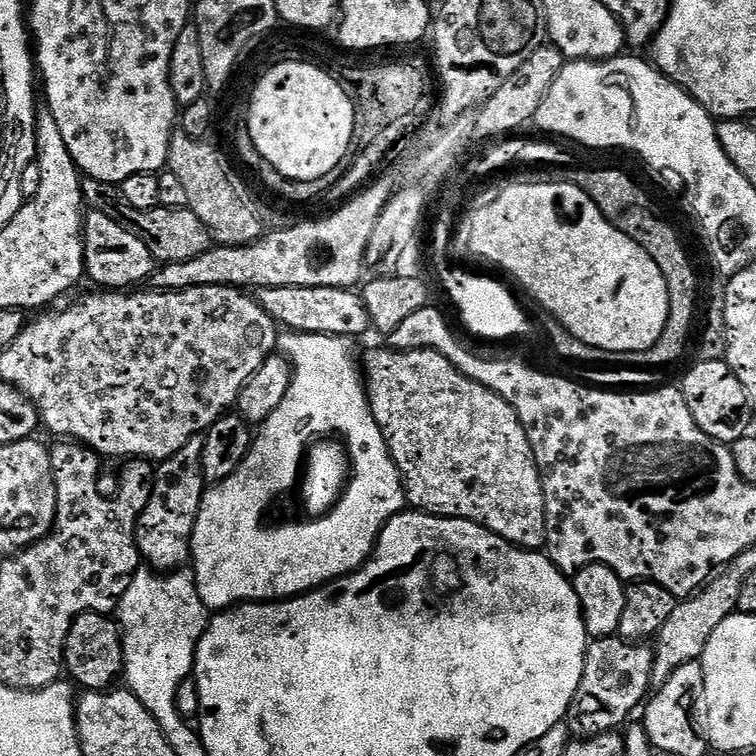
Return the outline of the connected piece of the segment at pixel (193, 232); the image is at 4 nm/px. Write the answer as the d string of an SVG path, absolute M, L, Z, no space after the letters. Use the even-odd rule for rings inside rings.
M82 179L82 194L84 203L98 214L106 214L106 218L118 222L122 230L130 230L134 238L146 242L146 250L160 264L174 262L190 262L190 258L198 258L207 248L213 247L212 236L202 226L202 218L189 208L155 208L154 210L134 210L134 206L124 203L124 196L115 184L107 184L101 180Z

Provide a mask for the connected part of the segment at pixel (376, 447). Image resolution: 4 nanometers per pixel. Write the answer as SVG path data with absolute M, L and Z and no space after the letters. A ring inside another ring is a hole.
M288 330L288 331L285 331L285 332L284 332L284 333L283 333L283 335L281 335L281 336L280 336L280 337L279 337L279 340L278 340L278 348L279 348L279 351L280 351L280 352L281 352L281 353L282 353L282 355L283 355L283 356L284 356L284 357L286 357L286 358L287 358L287 359L288 359L288 362L289 362L289 364L291 364L291 366L292 366L292 381L291 381L291 382L290 382L290 390L286 390L286 398L282 398L282 402L278 402L278 406L277 406L277 407L276 407L276 409L275 409L275 410L274 410L274 411L272 411L272 413L270 413L270 415L268 415L268 416L267 416L267 417L266 417L266 419L265 419L265 420L264 420L264 422L263 422L263 424L261 424L261 425L259 425L259 428L258 428L258 431L257 431L257 432L256 432L256 433L255 433L255 436L254 436L254 439L253 439L253 441L252 441L252 446L251 446L251 448L249 448L249 449L248 449L248 456L247 456L247 457L246 457L246 459L244 459L244 460L243 460L243 461L242 461L242 463L240 463L240 468L239 468L239 470L237 470L237 472L235 472L235 474L233 474L233 475L232 475L232 476L231 476L231 477L230 477L230 479L229 479L229 480L226 480L226 481L224 481L224 483L222 483L222 484L218 484L218 485L215 485L215 487L213 487L213 488L212 488L212 489L211 489L211 492L210 492L210 494L208 494L208 495L205 495L205 497L204 497L204 499L203 499L203 500L201 500L201 501L200 501L200 515L199 515L199 517L198 517L198 519L197 519L197 522L196 522L196 524L195 524L195 525L194 525L194 526L193 526L193 527L192 527L192 538L191 538L191 541L192 541L192 550L191 550L191 553L190 553L190 564L191 564L191 567L192 567L192 568L193 568L193 569L194 569L194 573L195 573L195 578L196 578L196 586L197 586L197 590L198 590L198 594L200 594L200 595L201 595L201 598L202 598L202 602L203 602L203 603L204 603L204 604L205 604L205 606L206 606L206 608L207 608L207 609L209 609L209 610L227 610L227 609L229 609L229 608L231 608L231 607L233 607L233 606L235 606L235 605L237 605L237 604L247 604L247 603L249 603L249 602L271 602L271 601L273 601L273 600L282 600L282 599L285 599L285 598L291 598L291 597L294 597L294 596L303 596L303 595L304 595L304 593L306 593L306 592L311 592L311 591L313 591L313 590L315 590L315 589L318 589L318 588L323 588L323 587L324 587L324 585L325 585L325 584L328 584L328 583L330 583L330 581L331 581L331 580L336 580L336 579L338 579L338 577L339 577L339 576L346 576L346 575L348 575L348 573L349 573L349 572L351 572L351 571L353 571L353 569L355 569L355 568L356 568L356 567L357 567L357 565L359 565L359 564L360 564L360 563L361 563L361 561L363 561L363 560L364 560L364 559L365 559L365 556L366 556L366 554L368 554L368 553L371 553L371 551L372 551L372 549L373 549L373 547L374 547L374 541L375 541L375 539L376 539L376 537L377 537L377 536L379 536L379 535L380 535L380 529L381 529L381 528L383 528L383 527L384 527L384 525L385 525L385 524L387 524L387 522L388 522L388 520L389 520L389 519L390 519L390 517L392 517L392 516L394 516L394 515L396 515L396 513L397 513L397 512L399 512L399 511L401 511L401 509L403 509L403 508L404 508L404 507L405 507L405 504L406 504L406 489L405 489L405 486L404 486L404 482L403 482L403 479L402 479L402 477L401 477L401 475L400 475L400 471L398 471L398 469L397 469L397 468L396 468L396 463L394 463L394 462L393 462L393 460L392 460L392 455L390 455L390 453L389 453L389 452L388 452L388 443L386 443L386 441L385 441L385 440L384 440L384 431L382 431L382 430L381 430L381 429L380 429L380 427L379 427L379 426L378 426L378 422L377 422L377 421L376 421L376 419L375 419L375 418L374 418L374 414L373 414L373 413L372 413L372 407L371 407L371 406L370 406L370 402L369 402L369 401L368 401L368 389L367 389L367 387L366 387L366 385L365 385L365 383L364 383L364 377L363 377L363 375L362 375L362 368L361 368L361 365L360 365L360 364L359 364L359 363L358 363L358 356L355 356L355 354L354 354L354 353L352 353L352 344L353 344L353 341L352 341L352 340L351 340L351 339L348 339L348 338L345 338L345 337L343 337L343 336L327 336L327 335L326 335L326 334L310 334L310 333L309 333L309 332L293 332L293 331L291 331L291 330ZM352 464L353 464L353 466L354 466L354 467L356 467L356 473L354 473L354 474L353 474L353 476L352 476L352 481L350 481L350 482L349 482L349 484L348 484L348 471L350 471L350 470L351 470L351 468L352 468ZM347 484L348 484L348 489L346 489L346 490L345 490L345 492L344 492L344 497L342 497L342 498L341 498L341 500L340 500L340 505L338 505L338 506L337 506L337 508L336 508L336 509L334 509L334 510L333 510L333 512L332 512L332 513L330 513L330 514L329 514L329 516L324 516L324 517L322 517L322 518L321 518L321 520L320 520L320 521L316 521L316 520L312 520L312 521L310 521L310 522L309 522L309 524L308 524L308 508L309 508L309 510L310 510L310 511L312 511L312 512L324 512L324 511L326 511L326 510L327 510L327 508L328 508L328 503L330 503L330 502L331 502L331 500L336 500L336 499L338 499L338 498L339 498L339 496L340 496L340 491L342 491L342 490L343 490L343 488L344 488L344 487L346 487L346 486L347 486Z

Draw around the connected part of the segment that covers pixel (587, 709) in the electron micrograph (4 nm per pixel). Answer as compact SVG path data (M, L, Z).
M619 635L593 639L584 655L582 682L568 707L566 723L569 733L573 737L583 738L619 729L629 719L627 716L645 703L653 687L655 657L655 651L644 642L629 642Z

